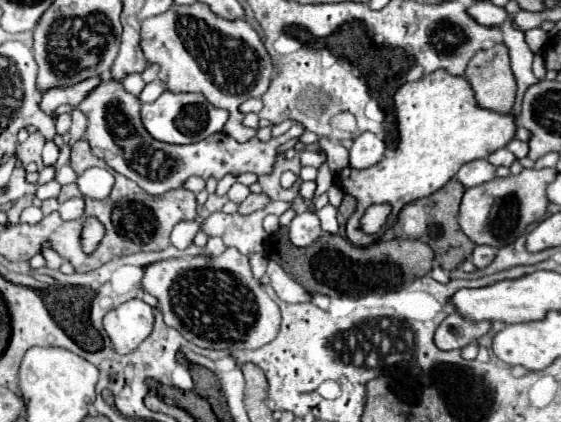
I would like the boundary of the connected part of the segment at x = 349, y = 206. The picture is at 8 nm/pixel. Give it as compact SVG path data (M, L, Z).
M344 196L344 202L342 202L342 206L338 208L338 222L340 222L340 232L342 232L342 236L344 236L344 228L346 228L346 222L348 222L348 218L354 214L354 210L356 210L356 202L354 202L354 198L352 196Z

